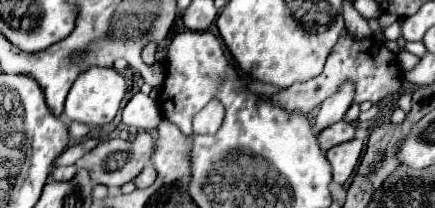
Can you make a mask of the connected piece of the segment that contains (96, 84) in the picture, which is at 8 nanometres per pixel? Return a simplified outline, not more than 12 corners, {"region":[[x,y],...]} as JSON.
{"region":[[90,67],[72,85],[64,115],[90,127],[116,117],[126,83]]}

